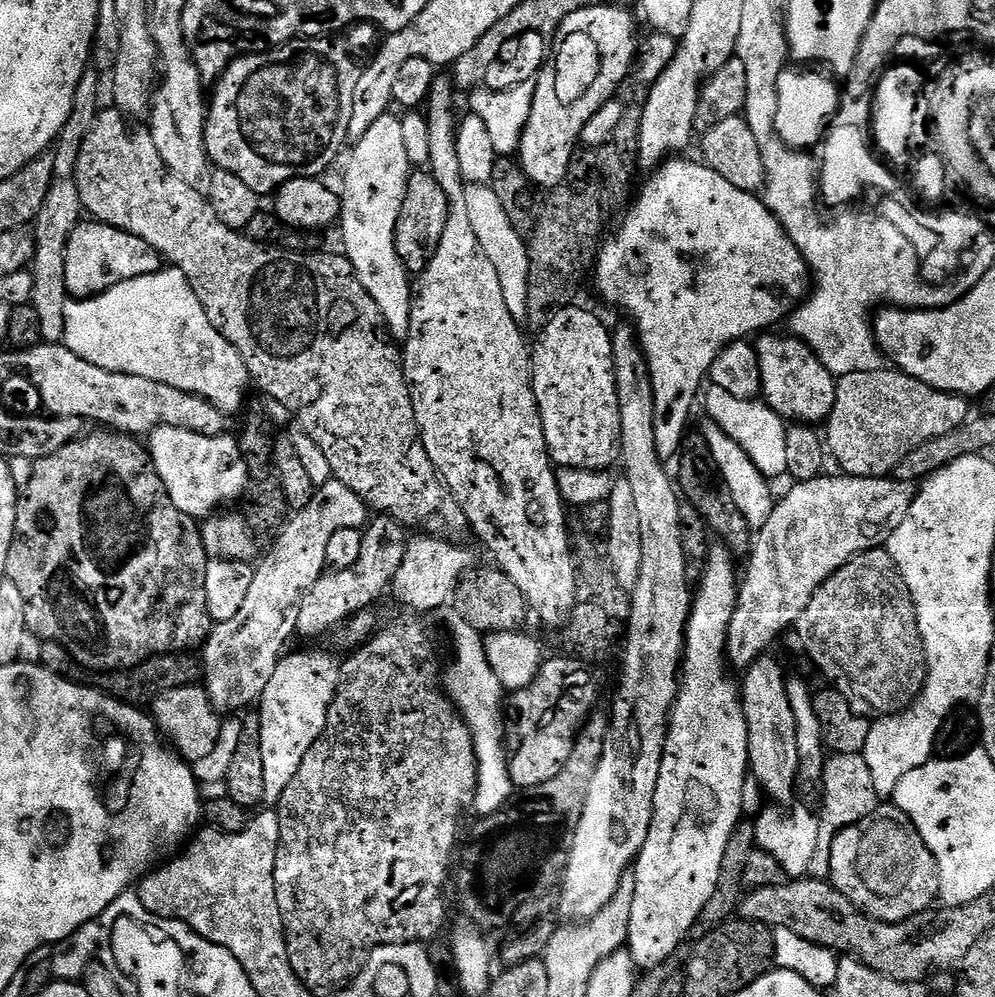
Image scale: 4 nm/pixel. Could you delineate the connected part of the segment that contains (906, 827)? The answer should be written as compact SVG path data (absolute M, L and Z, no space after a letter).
M880 806L869 817L841 830L827 852L827 875L832 887L865 916L887 924L902 924L937 903L940 879L934 854L930 854L908 815L895 806Z

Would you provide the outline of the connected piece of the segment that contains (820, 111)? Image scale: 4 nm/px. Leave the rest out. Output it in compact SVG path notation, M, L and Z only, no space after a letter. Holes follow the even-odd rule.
M793 53L780 64L780 72L774 78L774 110L770 108L770 134L782 154L802 160L802 150L816 148L822 134L830 134L834 129L834 113L837 111L838 84L831 75L823 76L820 72L811 72L809 63ZM833 111L833 114L832 114Z

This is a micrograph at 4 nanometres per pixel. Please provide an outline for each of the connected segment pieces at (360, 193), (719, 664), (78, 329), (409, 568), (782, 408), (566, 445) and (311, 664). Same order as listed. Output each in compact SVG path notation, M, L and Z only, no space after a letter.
M385 114L362 134L362 138L355 141L352 157L348 160L348 169L344 172L344 192L340 202L340 219L338 229L344 235L343 255L347 256L349 264L357 280L374 298L380 311L381 321L386 325L386 332L393 341L403 342L410 330L410 310L412 309L413 285L410 274L396 253L396 223L402 210L402 202L406 194L406 186L410 175L410 165L406 156L406 147L402 139L401 117Z
M723 546L708 552L700 589L695 589L688 622L684 629L684 655L680 674L680 691L668 721L668 737L662 754L662 770L658 774L658 790L654 794L654 818L650 834L640 855L634 861L634 902L630 906L630 926L626 951L632 955L637 969L647 970L665 965L687 938L701 905L718 886L718 870L722 870L722 854L730 834L741 824L744 812L744 779L749 779L748 727L741 689L728 680L728 627L736 609L738 572L732 566L733 555Z
M164 266L154 274L146 274L142 278L130 278L126 282L118 282L118 286L100 293L99 296L89 303L92 305L85 310L84 321L81 324L76 324L76 308L74 304L69 302L64 305L64 338L62 343L65 348L70 349L74 354L78 354L78 358L82 358L102 370L121 372L122 374L130 374L138 378L150 378L150 382L162 382L166 386L174 386L174 390L188 392L191 396L200 396L201 399L208 400L216 409L225 414L236 412L243 406L244 395L247 394L248 388L250 389L248 367L242 362L242 358L235 346L212 325L210 318L206 318L206 310L202 306L202 302L198 302L198 294L194 294L194 290L182 274L182 270L171 266Z
M427 534L417 535L417 540L409 539L406 543L406 552L402 554L402 564L392 578L391 595L396 595L396 600L404 608L413 608L416 612L432 612L444 603L451 601L456 595L456 586L464 573L473 567L474 560L464 548L455 548L453 541L448 538L437 538Z
M764 334L755 341L756 363L760 365L760 386L762 389L763 403L767 404L780 415L785 421L799 422L804 426L820 426L827 421L828 415L832 413L834 398L836 397L836 380L827 372L820 360L812 355L804 344L794 338L776 338Z
M565 306L552 313L548 317L545 328L539 329L536 340L536 348L531 349L532 358L532 388L536 392L536 405L540 407L540 417L544 427L544 437L548 447L548 455L552 457L553 465L565 468L591 468L593 470L611 469L611 464L618 460L620 451L620 407L618 406L618 394L616 393L616 374L612 366L612 336L604 329L604 324L592 312L584 308L572 308Z
M296 652L293 656L285 655L274 670L274 678L270 678L270 686L266 686L263 696L258 701L261 716L261 752L263 773L265 775L264 804L279 805L282 794L290 782L294 782L294 774L298 774L298 766L302 766L302 758L314 746L314 742L324 733L328 711L332 699L336 696L336 685L340 683L340 664L332 656L324 652Z

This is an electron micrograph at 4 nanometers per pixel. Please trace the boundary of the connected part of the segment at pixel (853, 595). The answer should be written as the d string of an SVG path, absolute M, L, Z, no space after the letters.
M877 546L871 548L869 552L860 553L850 562L846 562L846 566L839 568L810 598L810 606L806 606L806 610L802 610L802 614L796 619L794 632L800 635L800 644L808 651L809 658L816 663L817 670L828 679L825 681L837 692L842 693L846 699L852 701L857 709L863 710L865 713L873 714L872 712L876 712L877 717L882 717L905 712L907 708L911 708L912 703L920 697L920 691L924 689L924 683L928 677L928 659L924 653L924 643L918 630L916 607L911 594L908 593L908 588L904 585L900 571L896 568L896 563L890 558L887 547Z

